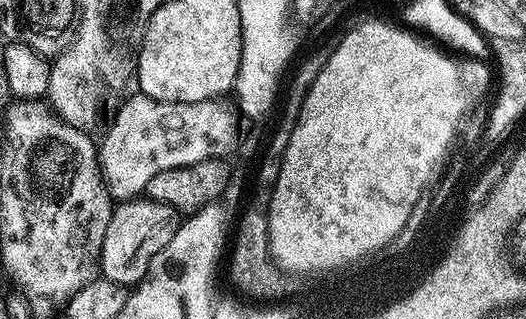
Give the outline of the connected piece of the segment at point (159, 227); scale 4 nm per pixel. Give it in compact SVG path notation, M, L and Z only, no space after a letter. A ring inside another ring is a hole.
M141 197L128 202L120 202L109 216L107 233L103 237L101 246L99 271L103 279L118 285L140 283L145 278L155 253L159 253L159 249L163 249L163 245L171 241L175 230L173 218L175 215L172 210Z

